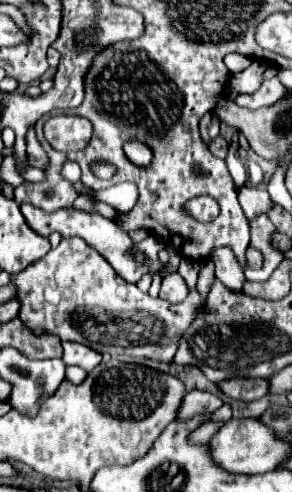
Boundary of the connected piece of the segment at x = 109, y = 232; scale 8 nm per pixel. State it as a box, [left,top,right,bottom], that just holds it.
[20,203,162,283]

